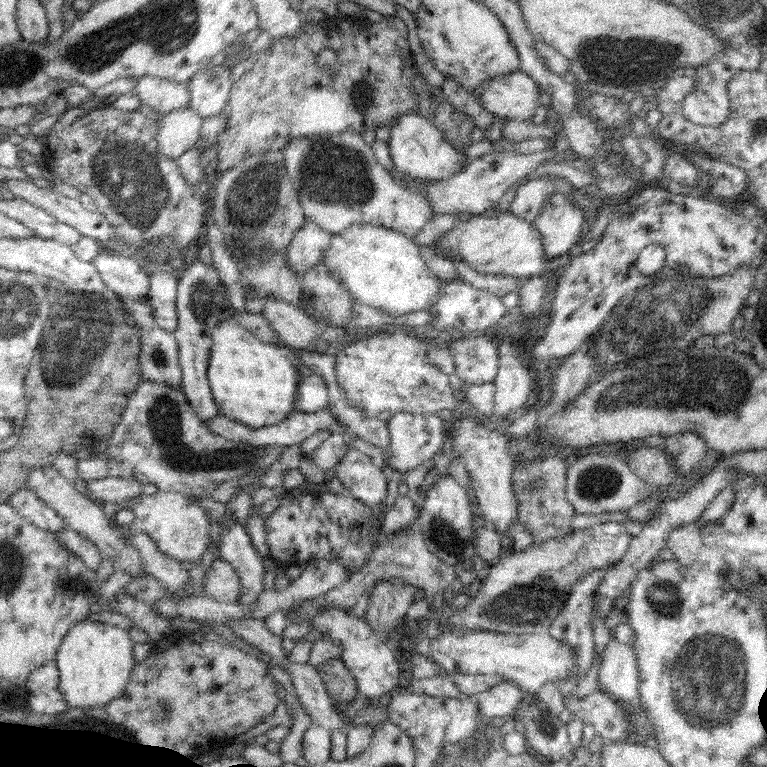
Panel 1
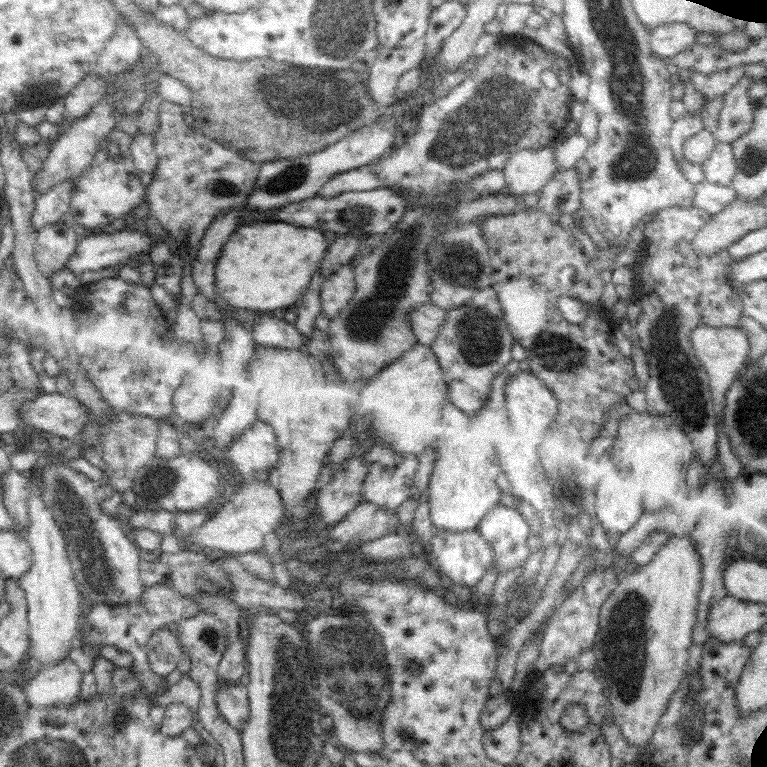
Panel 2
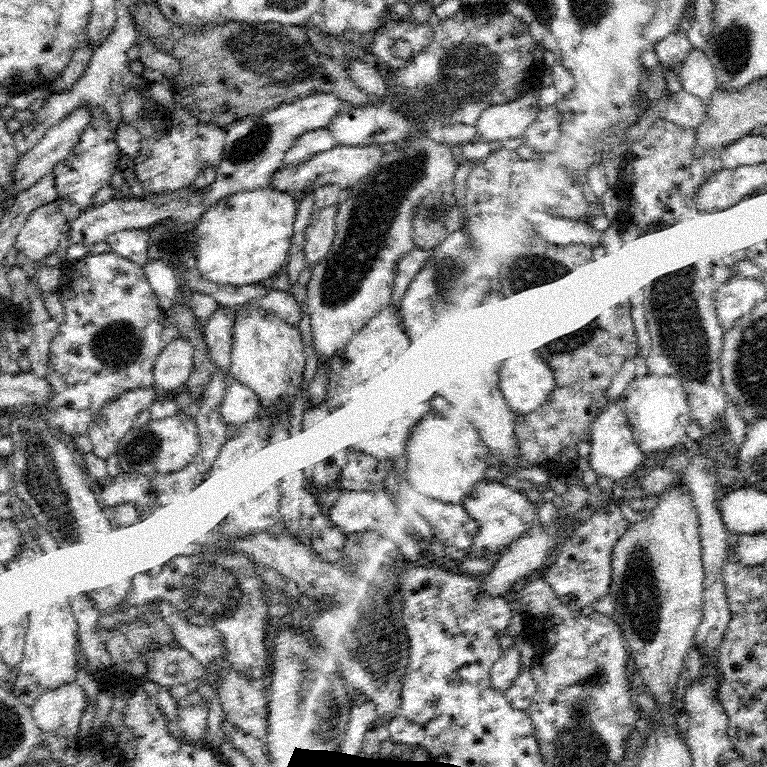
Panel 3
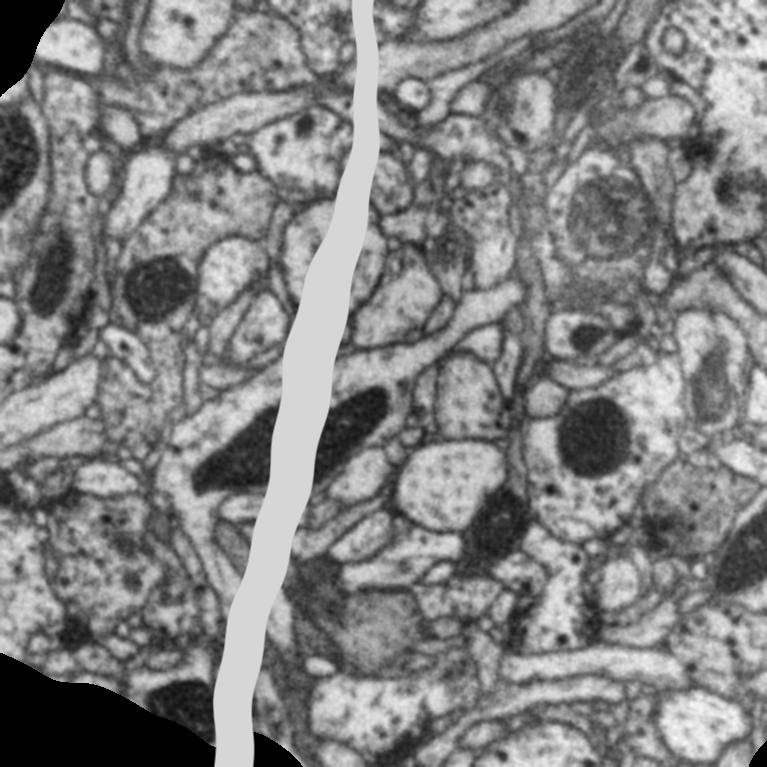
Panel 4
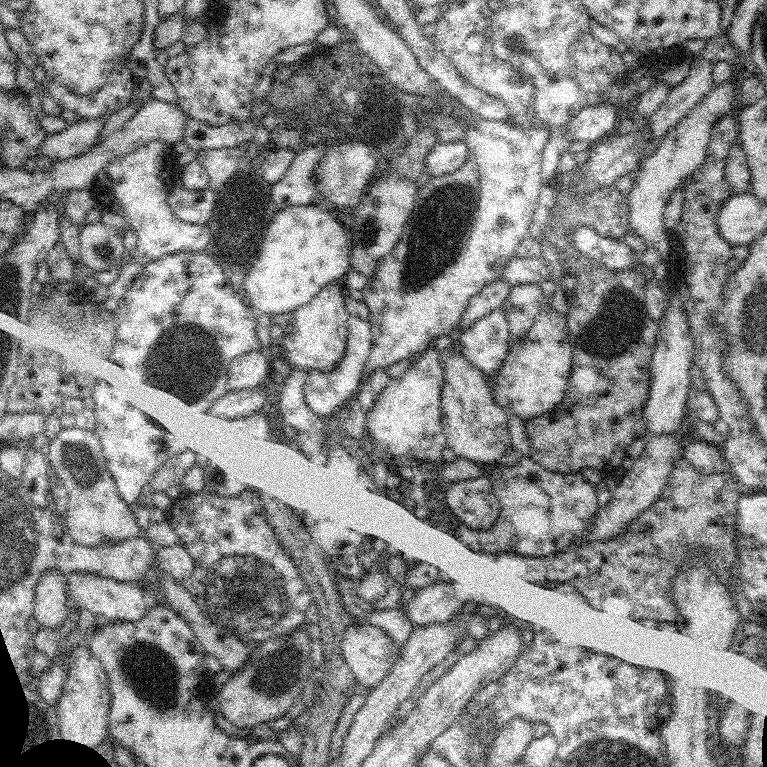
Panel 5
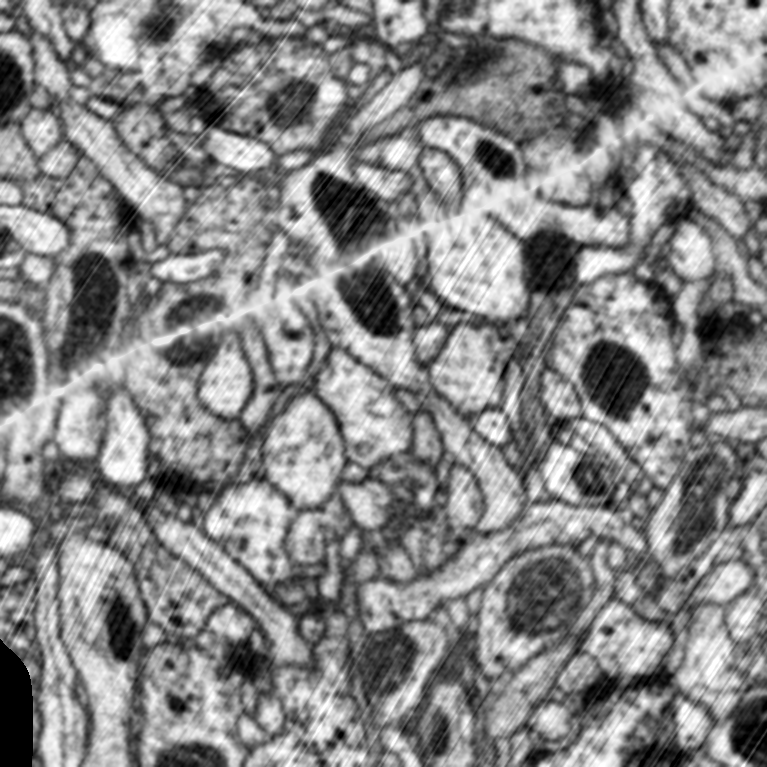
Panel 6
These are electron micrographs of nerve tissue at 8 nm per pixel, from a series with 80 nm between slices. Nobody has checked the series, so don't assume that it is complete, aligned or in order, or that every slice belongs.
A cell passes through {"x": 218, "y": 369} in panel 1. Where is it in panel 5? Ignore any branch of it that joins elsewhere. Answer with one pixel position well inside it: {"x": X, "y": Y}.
{"x": 306, "y": 247}

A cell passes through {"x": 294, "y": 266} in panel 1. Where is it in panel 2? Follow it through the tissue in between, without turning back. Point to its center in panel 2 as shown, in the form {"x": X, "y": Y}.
{"x": 422, "y": 321}

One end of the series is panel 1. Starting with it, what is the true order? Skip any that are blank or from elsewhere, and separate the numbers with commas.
1, 2, 3, 6, 4, 5

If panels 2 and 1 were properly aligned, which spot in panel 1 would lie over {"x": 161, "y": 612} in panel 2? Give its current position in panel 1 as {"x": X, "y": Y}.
{"x": 564, "y": 541}

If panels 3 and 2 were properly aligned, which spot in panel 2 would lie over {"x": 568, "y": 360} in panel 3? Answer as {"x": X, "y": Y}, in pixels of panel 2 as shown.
{"x": 567, "y": 390}

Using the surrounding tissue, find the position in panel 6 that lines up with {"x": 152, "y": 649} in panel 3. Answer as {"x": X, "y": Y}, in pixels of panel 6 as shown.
{"x": 601, "y": 654}

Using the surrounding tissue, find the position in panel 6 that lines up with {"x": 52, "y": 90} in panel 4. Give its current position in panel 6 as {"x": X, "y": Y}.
{"x": 3, "y": 487}

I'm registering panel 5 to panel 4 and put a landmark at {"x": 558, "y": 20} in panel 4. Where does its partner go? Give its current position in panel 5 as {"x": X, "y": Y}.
{"x": 385, "y": 747}

